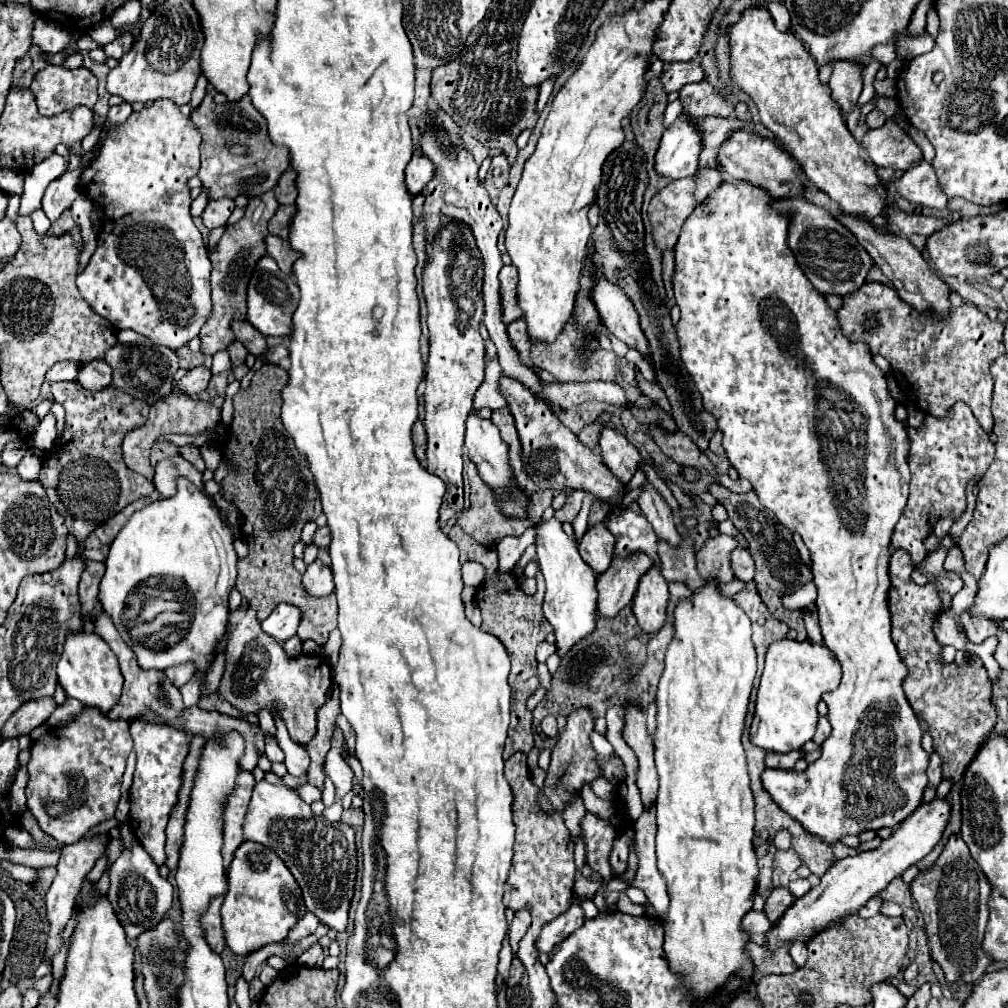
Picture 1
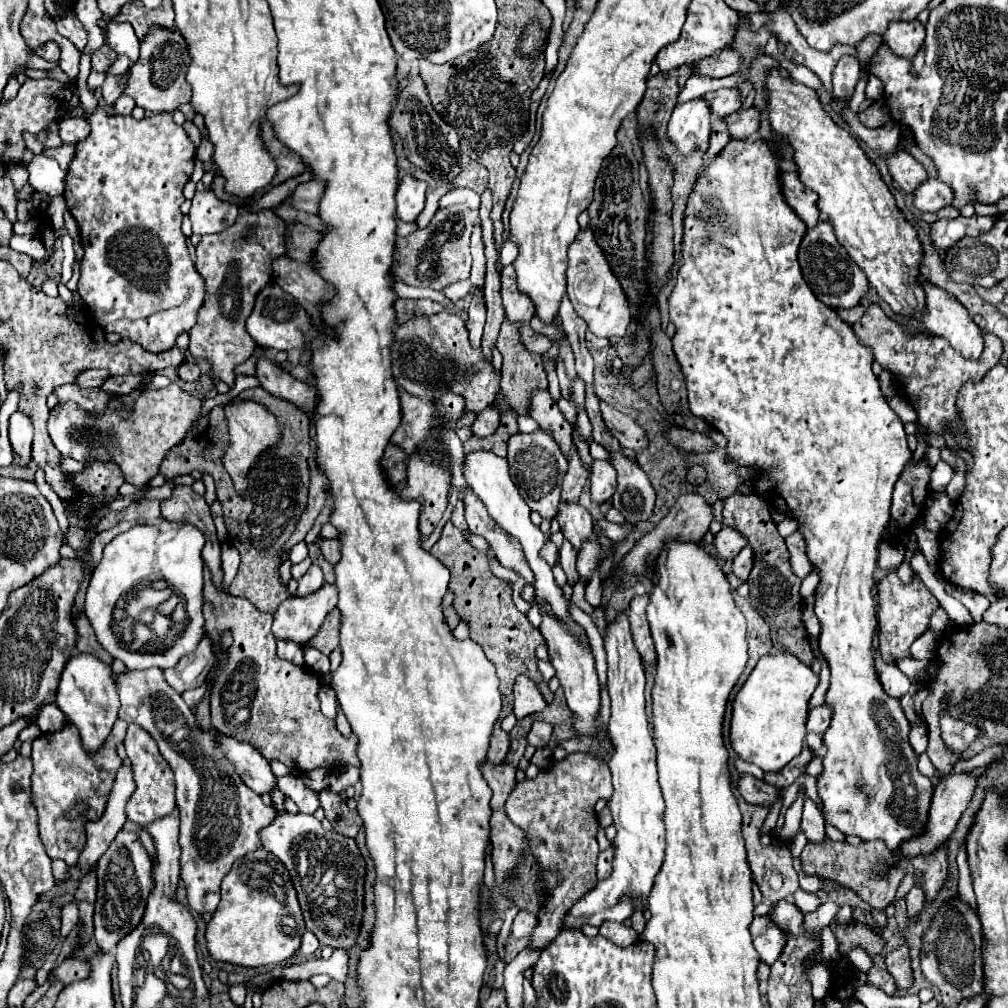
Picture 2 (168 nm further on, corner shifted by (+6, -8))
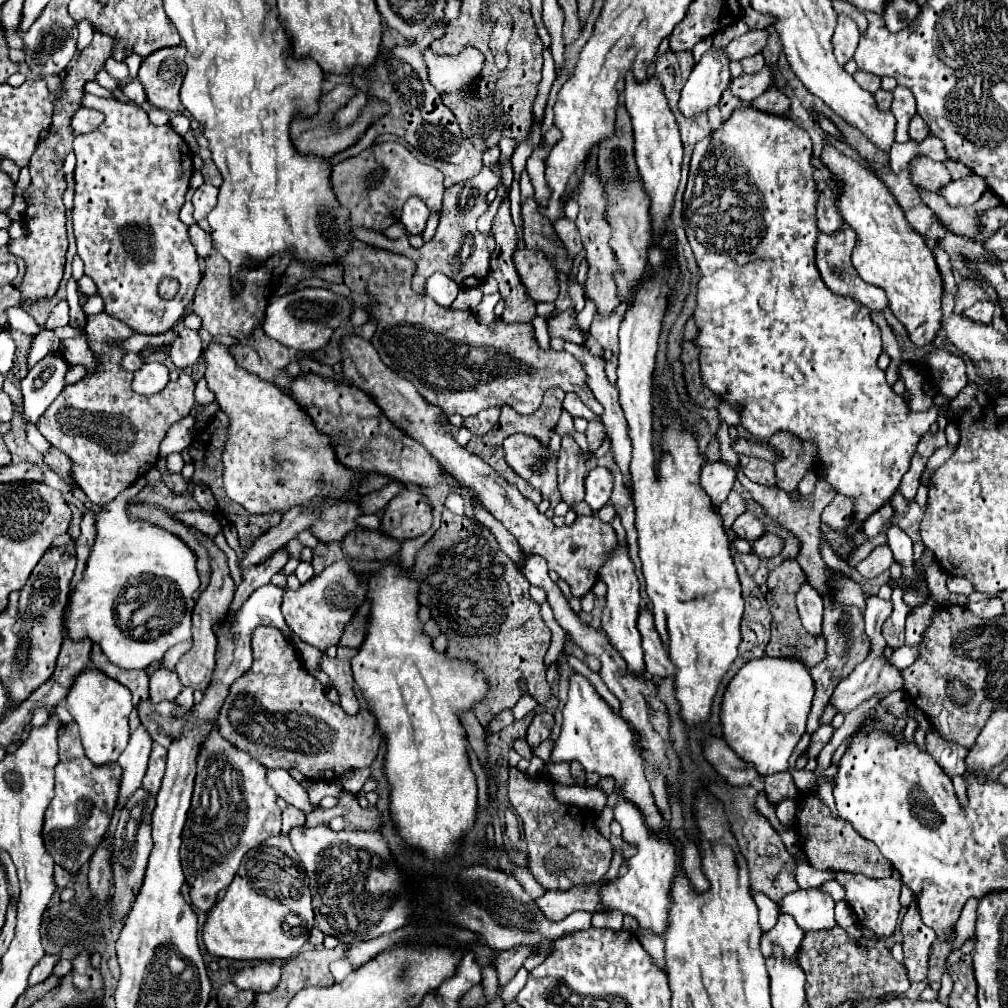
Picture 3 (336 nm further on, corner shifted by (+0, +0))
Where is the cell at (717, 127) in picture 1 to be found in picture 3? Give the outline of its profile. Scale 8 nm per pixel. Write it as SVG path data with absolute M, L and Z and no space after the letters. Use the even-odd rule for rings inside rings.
M776 86L768 88L762 96L758 96L752 106L756 110L762 110L762 112L772 112L772 114L780 114L780 116L786 116L788 114L788 108L790 108L790 100L788 96L778 90Z

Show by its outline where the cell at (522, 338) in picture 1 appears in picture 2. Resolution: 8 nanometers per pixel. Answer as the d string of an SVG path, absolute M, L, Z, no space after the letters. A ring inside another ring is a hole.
M522 324L522 326L520 326L520 342L526 346L526 350L536 352L536 354L546 352L546 348L550 348L550 344L552 344L550 338L534 332L528 324Z

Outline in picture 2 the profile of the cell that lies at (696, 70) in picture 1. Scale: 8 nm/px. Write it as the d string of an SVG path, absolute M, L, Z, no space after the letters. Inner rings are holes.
M722 50L716 56L708 56L698 60L692 66L692 76L710 76L710 78L724 78L738 70L740 54L734 50Z

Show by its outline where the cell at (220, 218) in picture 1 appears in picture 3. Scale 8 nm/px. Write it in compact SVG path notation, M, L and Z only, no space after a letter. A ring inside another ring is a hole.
M202 184L194 192L192 204L194 204L194 218L196 218L196 222L202 220L202 218L206 218L208 212L216 206L216 196L218 196L218 188L214 188L210 184Z

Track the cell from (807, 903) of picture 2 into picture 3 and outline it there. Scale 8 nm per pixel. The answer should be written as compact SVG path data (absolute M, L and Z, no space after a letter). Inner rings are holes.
M832 880L832 882L826 882L824 886L822 886L826 892L830 892L832 894L832 898L836 900L836 902L840 902L840 900L844 900L844 894L846 894L846 890L844 890L844 886L840 884L840 882L836 882L836 880Z

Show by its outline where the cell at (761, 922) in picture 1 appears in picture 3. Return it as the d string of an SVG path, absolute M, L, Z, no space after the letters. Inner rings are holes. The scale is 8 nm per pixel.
M780 914L776 926L770 932L762 934L762 954L768 956L768 950L770 950L772 942L778 942L782 946L782 950L784 950L784 956L792 958L798 952L802 938L804 938L804 930L800 930L796 926L792 916Z

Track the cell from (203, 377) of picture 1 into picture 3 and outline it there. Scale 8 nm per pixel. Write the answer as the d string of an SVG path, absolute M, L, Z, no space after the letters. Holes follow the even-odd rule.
M180 328L178 336L170 344L170 358L176 368L186 368L198 362L202 356L202 340L196 330Z

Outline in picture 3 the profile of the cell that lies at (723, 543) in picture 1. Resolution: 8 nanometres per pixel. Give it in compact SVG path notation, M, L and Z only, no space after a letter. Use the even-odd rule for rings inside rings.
M750 512L740 514L740 516L736 518L732 530L734 530L740 538L744 538L744 540L748 540L748 542L758 540L758 538L766 532L762 520L758 520L758 518L756 518L754 514L750 514Z

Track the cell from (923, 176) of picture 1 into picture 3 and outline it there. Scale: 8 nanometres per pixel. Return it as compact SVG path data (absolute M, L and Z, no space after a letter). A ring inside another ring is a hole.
M970 174L968 178L960 178L956 182L950 182L946 188L940 190L940 194L948 200L948 204L968 206L968 204L974 204L986 188L988 188L988 184L982 176Z

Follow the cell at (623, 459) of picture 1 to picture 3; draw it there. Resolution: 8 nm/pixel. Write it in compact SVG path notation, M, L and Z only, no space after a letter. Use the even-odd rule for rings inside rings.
M594 468L588 472L586 480L584 480L584 490L586 490L586 498L584 502L594 510L598 512L608 500L610 500L610 494L612 494L612 476L606 468Z

